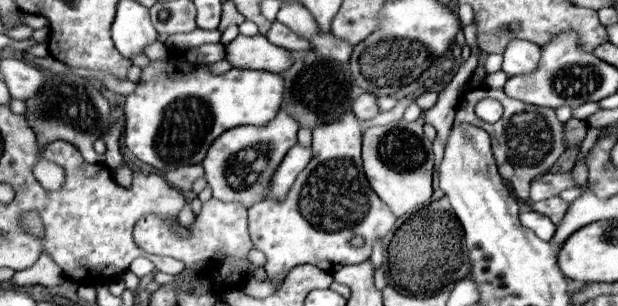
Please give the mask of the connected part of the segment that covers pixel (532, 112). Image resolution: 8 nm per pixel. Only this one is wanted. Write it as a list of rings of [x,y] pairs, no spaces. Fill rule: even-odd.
[[[474,88],[474,90],[464,92],[460,96],[460,102],[458,102],[458,108],[456,108],[454,124],[464,124],[464,122],[472,124],[472,126],[478,126],[478,128],[482,128],[490,134],[492,152],[494,152],[494,158],[496,158],[496,164],[498,164],[498,172],[500,172],[502,180],[506,180],[510,184],[512,192],[520,200],[528,200],[530,182],[536,176],[546,174],[554,166],[558,156],[566,150],[564,144],[562,144],[562,124],[558,122],[552,108],[540,108],[540,106],[532,106],[532,104],[512,100],[512,98],[504,96],[502,90]],[[484,98],[494,98],[498,102],[502,102],[502,106],[504,106],[504,116],[496,124],[486,124],[482,120],[478,120],[476,114],[474,114],[474,106]]]

